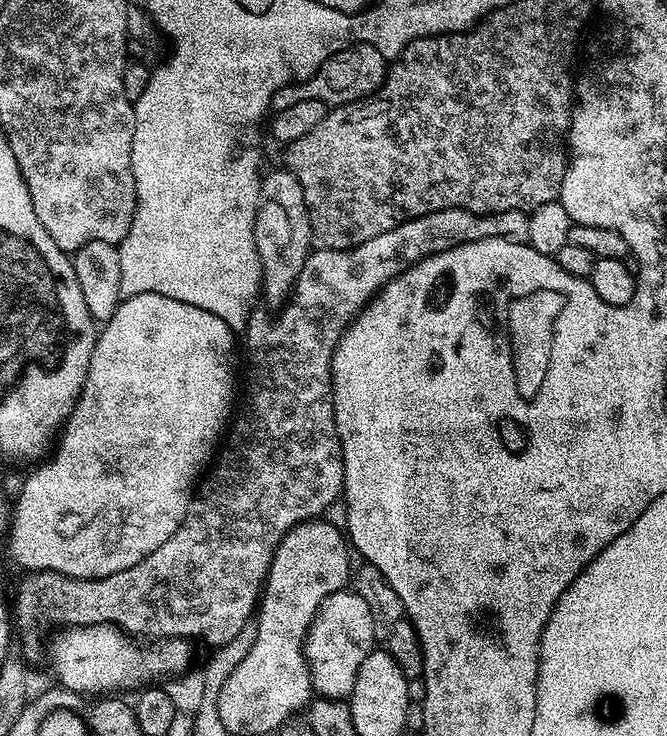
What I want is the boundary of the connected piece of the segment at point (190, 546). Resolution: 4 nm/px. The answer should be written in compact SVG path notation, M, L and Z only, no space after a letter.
M447 208L446 210L438 210L434 214L426 214L402 222L398 226L394 226L394 230L386 230L386 234L378 234L378 238L370 238L370 242L362 242L362 246L354 246L350 250L316 248L309 251L306 262L302 266L302 272L298 274L296 285L292 288L292 294L288 297L288 303L279 309L275 315L268 310L263 310L264 312L260 312L261 310L253 311L252 317L248 319L248 325L244 327L242 339L244 339L244 348L248 351L248 393L244 396L244 405L241 408L239 405L238 411L231 421L230 431L227 433L227 436L229 435L228 445L225 446L220 461L218 461L218 456L215 463L211 465L210 471L203 477L202 483L195 489L190 506L186 510L186 518L182 518L182 526L178 526L178 530L174 530L174 534L170 534L170 538L166 538L166 542L162 542L162 546L158 550L154 550L154 554L142 558L142 562L130 566L130 570L122 570L118 574L110 574L106 578L75 580L57 572L28 572L25 575L25 580L21 582L16 596L14 592L14 624L18 629L19 639L21 636L26 643L36 644L40 640L40 631L43 628L49 627L48 629L51 629L53 626L89 628L92 624L110 624L127 632L133 638L152 636L148 638L156 642L161 640L197 642L196 640L201 640L202 643L208 644L207 646L219 646L230 642L230 638L234 638L238 634L238 630L242 630L253 619L258 608L260 593L264 591L264 581L268 579L272 555L282 542L284 535L295 524L300 524L303 520L323 517L327 508L341 499L344 491L344 459L342 458L340 435L336 429L334 406L332 405L332 355L336 349L336 343L340 341L344 331L352 325L356 315L394 277L401 276L407 268L411 268L419 260L456 248L466 242L474 242L491 236L504 236L519 244L525 243L528 239L528 219L529 217L523 212L492 212L489 216L480 216L477 212L467 212L465 208Z

